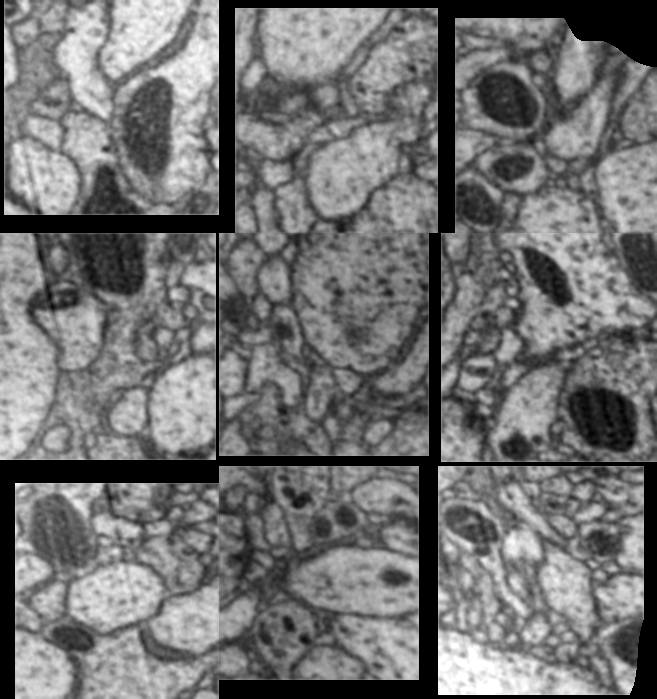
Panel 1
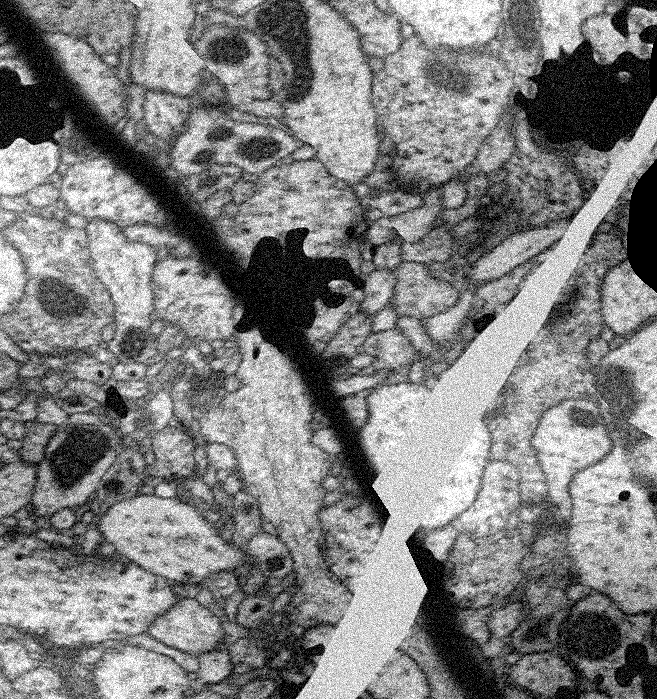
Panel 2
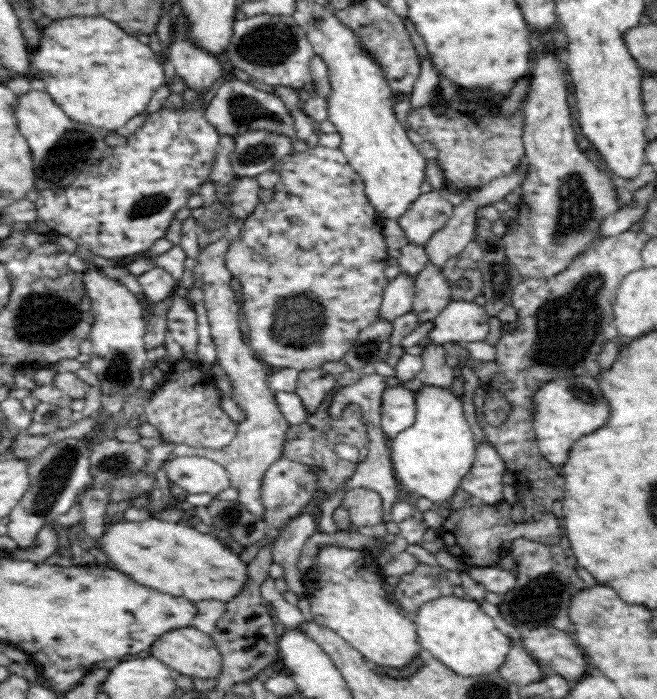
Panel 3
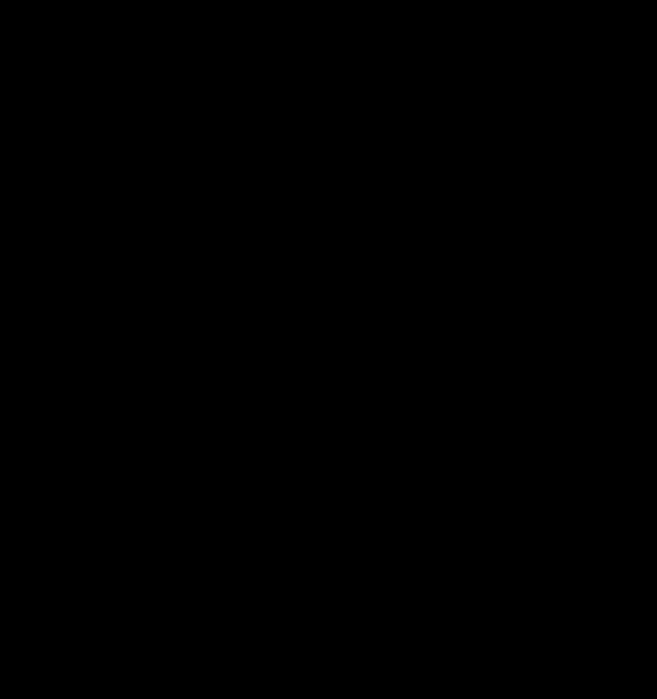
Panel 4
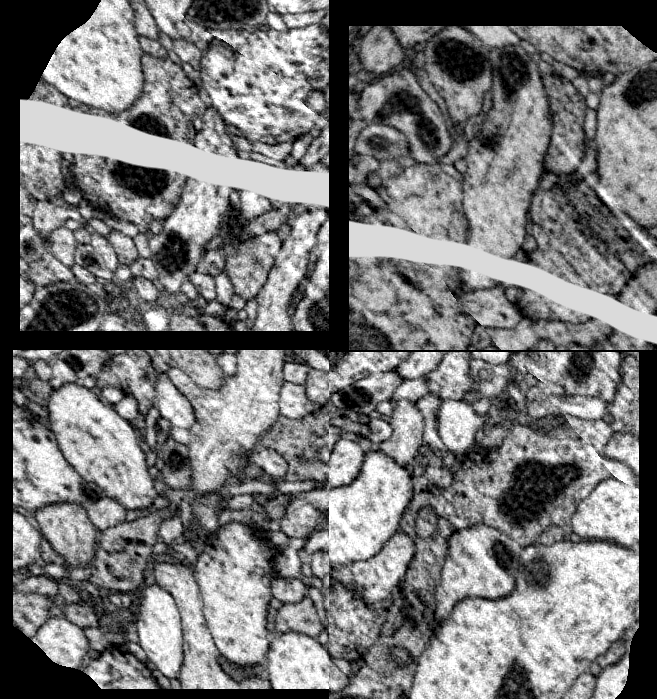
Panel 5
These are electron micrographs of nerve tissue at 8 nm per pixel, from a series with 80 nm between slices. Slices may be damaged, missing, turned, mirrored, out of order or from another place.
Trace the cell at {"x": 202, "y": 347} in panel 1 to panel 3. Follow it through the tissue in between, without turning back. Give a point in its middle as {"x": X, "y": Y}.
{"x": 435, "y": 373}

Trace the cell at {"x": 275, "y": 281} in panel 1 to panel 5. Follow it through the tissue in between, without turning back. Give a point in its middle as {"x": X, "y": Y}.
{"x": 421, "y": 361}

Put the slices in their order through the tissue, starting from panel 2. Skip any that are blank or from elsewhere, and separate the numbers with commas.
2, 5, 3, 1

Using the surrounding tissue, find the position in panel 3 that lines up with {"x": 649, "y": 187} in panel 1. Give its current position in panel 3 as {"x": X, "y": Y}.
{"x": 105, "y": 74}

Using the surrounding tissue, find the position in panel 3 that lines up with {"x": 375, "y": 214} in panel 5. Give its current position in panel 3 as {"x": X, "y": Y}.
{"x": 248, "y": 213}

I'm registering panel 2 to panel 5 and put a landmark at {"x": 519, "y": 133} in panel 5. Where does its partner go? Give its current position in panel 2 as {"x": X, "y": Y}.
{"x": 323, "y": 64}

